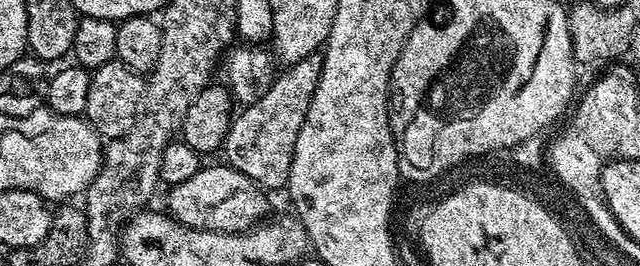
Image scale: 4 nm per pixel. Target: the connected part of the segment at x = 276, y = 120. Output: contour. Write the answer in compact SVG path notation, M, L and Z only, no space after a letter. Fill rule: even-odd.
M321 52L303 56L303 60L281 72L285 74L278 73L264 96L248 103L242 109L245 111L242 114L240 111L229 123L223 147L224 161L234 170L243 172L243 176L247 176L266 192L284 191L289 185L295 144L321 79L324 59L325 55Z

